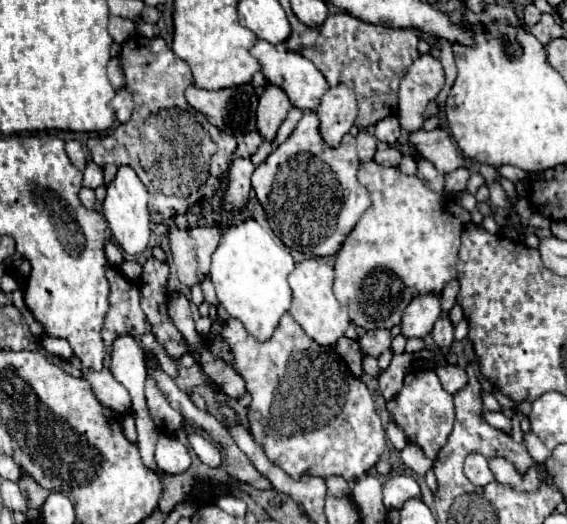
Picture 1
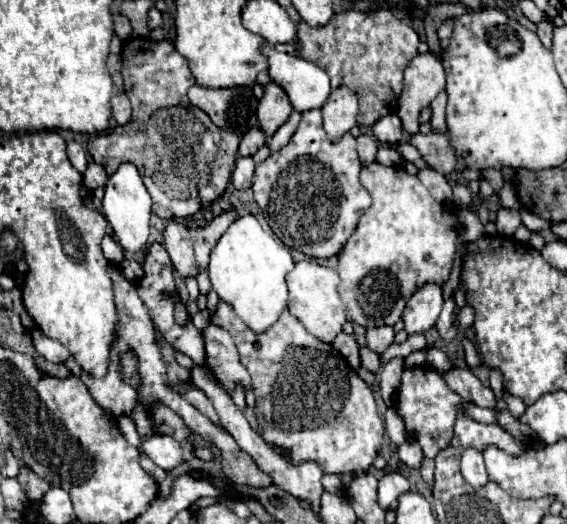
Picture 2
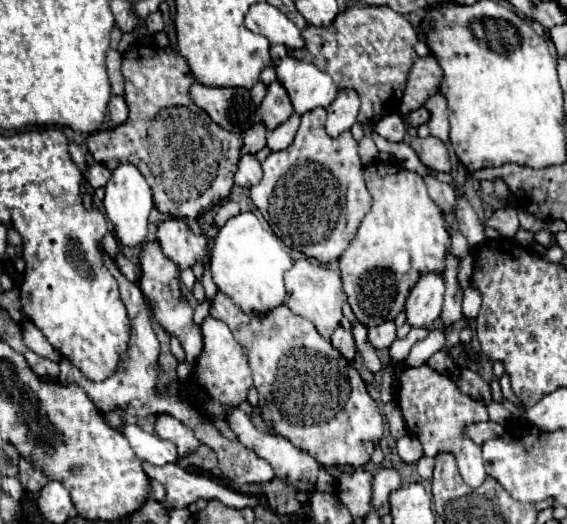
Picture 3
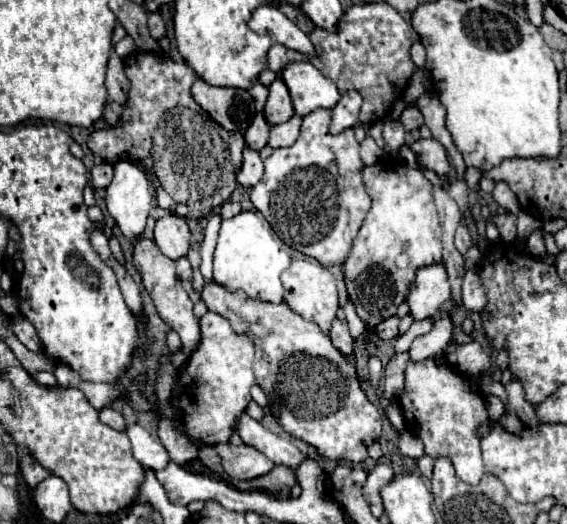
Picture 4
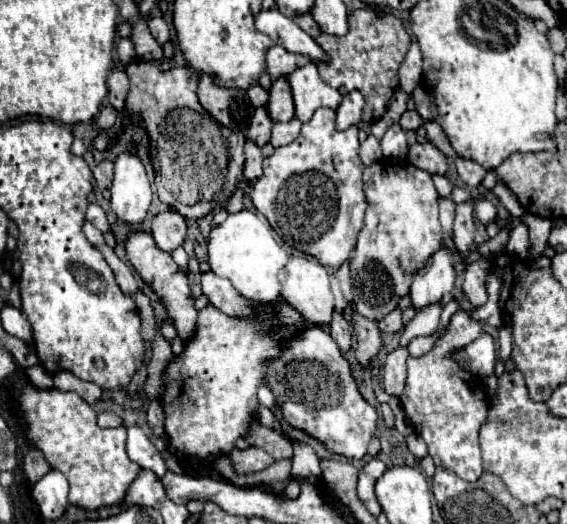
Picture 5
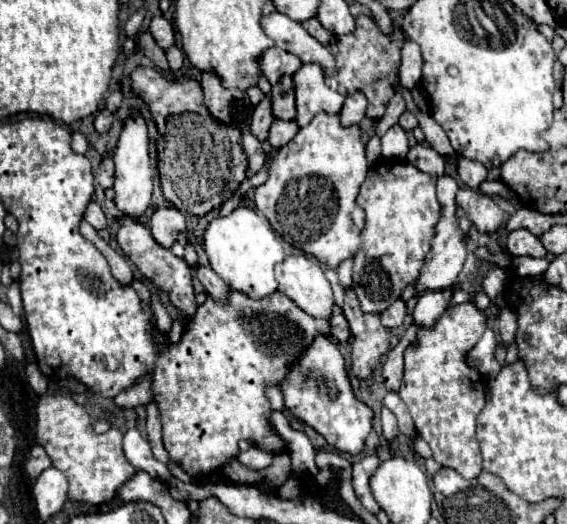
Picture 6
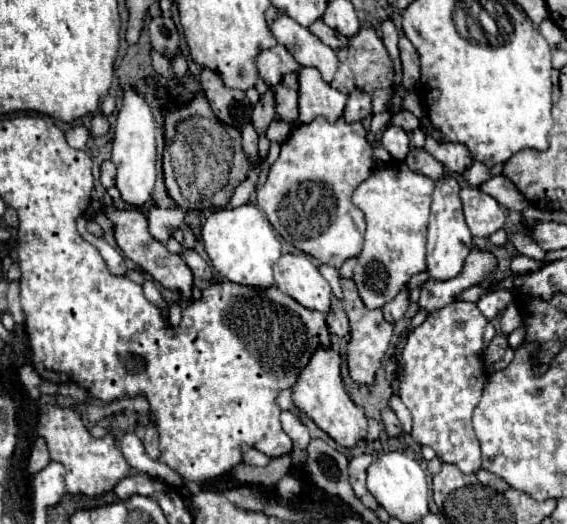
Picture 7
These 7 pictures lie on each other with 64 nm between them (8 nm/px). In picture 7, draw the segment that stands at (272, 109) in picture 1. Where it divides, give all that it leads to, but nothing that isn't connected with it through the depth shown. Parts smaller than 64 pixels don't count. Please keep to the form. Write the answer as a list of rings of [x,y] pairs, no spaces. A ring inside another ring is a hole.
[[[284,74],[280,84],[274,88],[276,92],[276,114],[288,122],[296,124],[298,120],[298,74]]]

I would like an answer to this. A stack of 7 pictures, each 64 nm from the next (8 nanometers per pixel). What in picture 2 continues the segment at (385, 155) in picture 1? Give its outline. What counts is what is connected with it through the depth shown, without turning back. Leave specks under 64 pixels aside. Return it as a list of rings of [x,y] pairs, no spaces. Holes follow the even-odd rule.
[[[378,150],[378,156],[376,156],[376,160],[380,162],[380,164],[384,164],[384,166],[396,166],[398,162],[400,162],[400,156],[398,156],[398,152],[396,150]]]

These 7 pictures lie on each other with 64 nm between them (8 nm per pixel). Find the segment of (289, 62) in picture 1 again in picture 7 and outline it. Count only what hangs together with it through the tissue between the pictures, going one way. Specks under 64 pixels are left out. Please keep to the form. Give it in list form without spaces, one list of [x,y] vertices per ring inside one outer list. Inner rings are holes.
[[[302,68],[300,72],[300,124],[308,124],[318,116],[336,122],[346,106],[346,94],[326,84],[316,68]]]

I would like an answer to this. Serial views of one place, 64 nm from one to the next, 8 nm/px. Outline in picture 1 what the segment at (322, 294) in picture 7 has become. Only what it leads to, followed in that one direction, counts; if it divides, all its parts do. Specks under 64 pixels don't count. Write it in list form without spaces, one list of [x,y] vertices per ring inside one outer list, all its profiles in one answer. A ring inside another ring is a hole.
[[[308,258],[304,262],[298,262],[294,272],[288,276],[288,284],[292,288],[290,316],[320,346],[334,346],[336,340],[340,336],[344,336],[344,332],[350,324],[350,318],[348,318],[348,310],[334,298],[334,292],[332,292],[334,268],[332,268],[332,264],[320,262],[316,258]]]

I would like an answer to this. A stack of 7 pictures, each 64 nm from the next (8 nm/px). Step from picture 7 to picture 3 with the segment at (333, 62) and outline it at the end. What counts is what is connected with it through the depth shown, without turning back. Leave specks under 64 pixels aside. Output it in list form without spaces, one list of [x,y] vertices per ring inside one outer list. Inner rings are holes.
[[[258,2],[250,8],[246,20],[246,28],[262,34],[270,40],[270,44],[284,44],[288,48],[304,48],[304,38],[298,26],[286,18],[278,8],[268,2]]]

